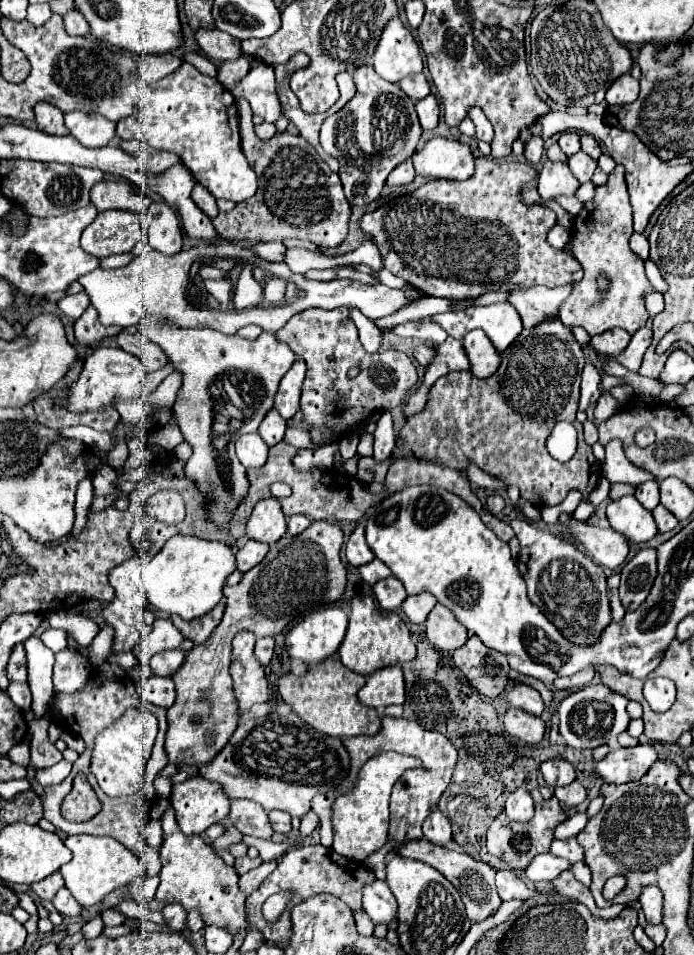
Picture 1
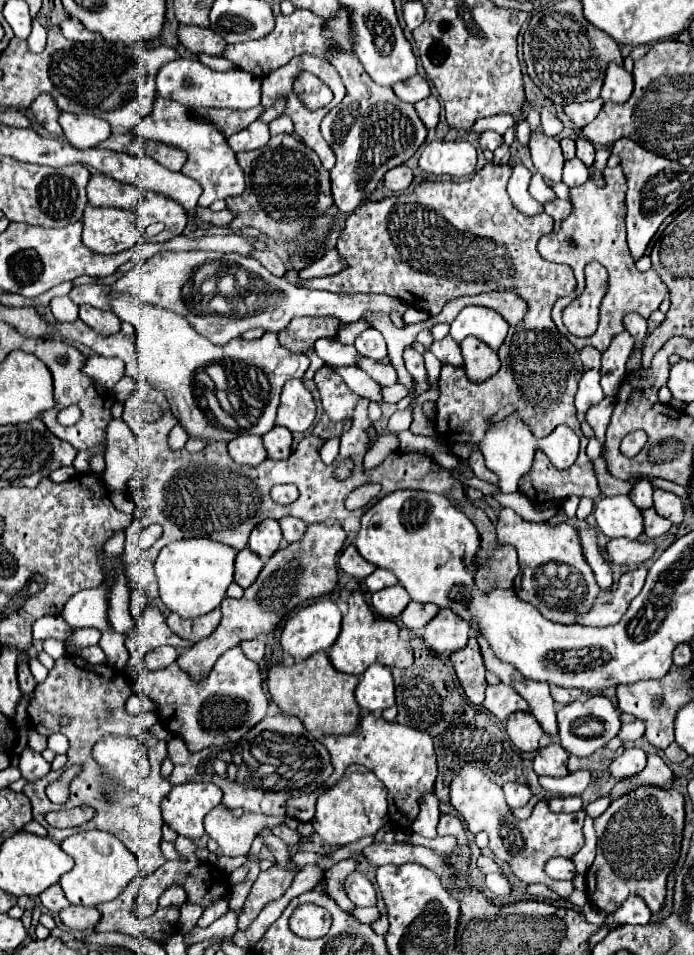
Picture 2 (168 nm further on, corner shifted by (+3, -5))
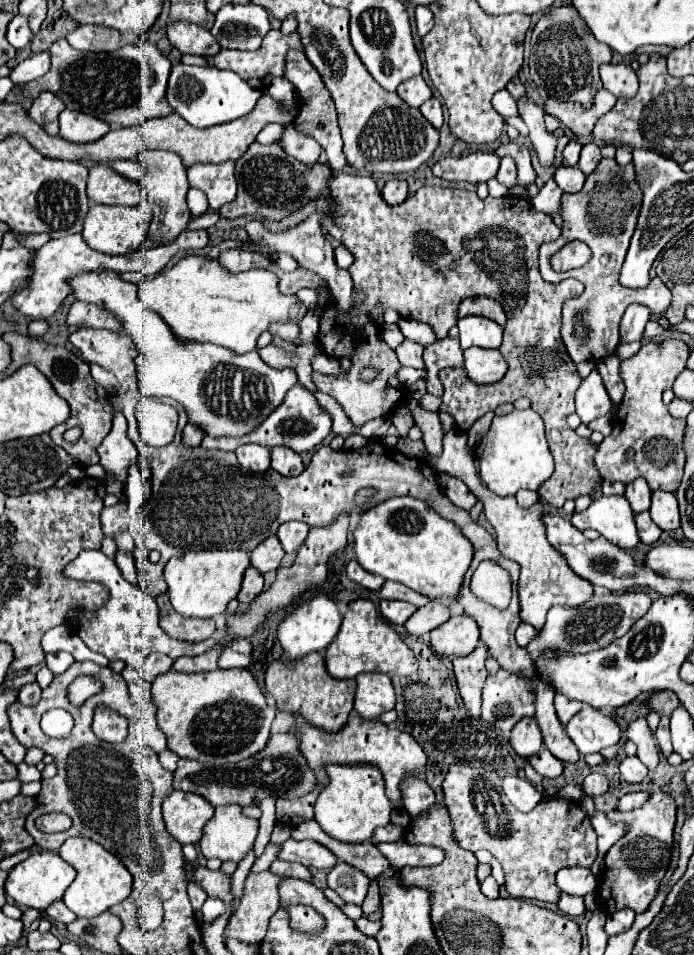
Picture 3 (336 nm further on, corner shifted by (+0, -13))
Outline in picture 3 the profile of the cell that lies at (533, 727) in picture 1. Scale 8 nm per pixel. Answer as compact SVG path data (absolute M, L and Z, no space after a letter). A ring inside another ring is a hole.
M534 718L520 720L516 724L516 728L512 728L510 744L518 756L522 756L522 758L534 756L542 748L542 736L540 736L540 728L538 728L536 720Z

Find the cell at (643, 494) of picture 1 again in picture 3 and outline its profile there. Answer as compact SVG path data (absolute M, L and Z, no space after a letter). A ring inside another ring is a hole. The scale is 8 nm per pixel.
M638 478L626 486L626 498L628 498L628 502L636 514L650 508L650 494L652 492L650 492L646 480L642 480L642 478Z

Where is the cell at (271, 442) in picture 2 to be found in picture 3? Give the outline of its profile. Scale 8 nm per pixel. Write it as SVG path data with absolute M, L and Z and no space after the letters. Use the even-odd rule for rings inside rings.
M276 446L270 452L272 452L272 470L280 472L282 476L298 476L304 470L304 464L298 452L292 452L284 446Z

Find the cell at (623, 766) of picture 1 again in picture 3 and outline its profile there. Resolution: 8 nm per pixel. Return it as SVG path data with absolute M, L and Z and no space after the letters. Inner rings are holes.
M626 756L620 762L620 774L622 774L622 778L626 782L642 782L646 778L646 774L648 774L648 768L640 762L638 756L634 756L634 758Z

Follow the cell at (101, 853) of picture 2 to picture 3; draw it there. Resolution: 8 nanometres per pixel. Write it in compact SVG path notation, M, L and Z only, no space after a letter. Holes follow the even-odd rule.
M68 838L64 846L60 846L60 856L78 872L76 880L68 886L64 894L64 904L80 918L92 918L96 914L106 912L108 908L120 904L124 898L128 898L132 890L132 874L112 856L108 850L104 850L100 844L88 838Z

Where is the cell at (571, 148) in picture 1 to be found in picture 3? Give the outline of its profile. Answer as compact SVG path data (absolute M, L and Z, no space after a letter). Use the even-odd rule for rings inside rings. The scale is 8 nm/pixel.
M568 142L568 146L564 148L564 158L562 158L562 166L576 166L578 158L580 158L580 142Z

